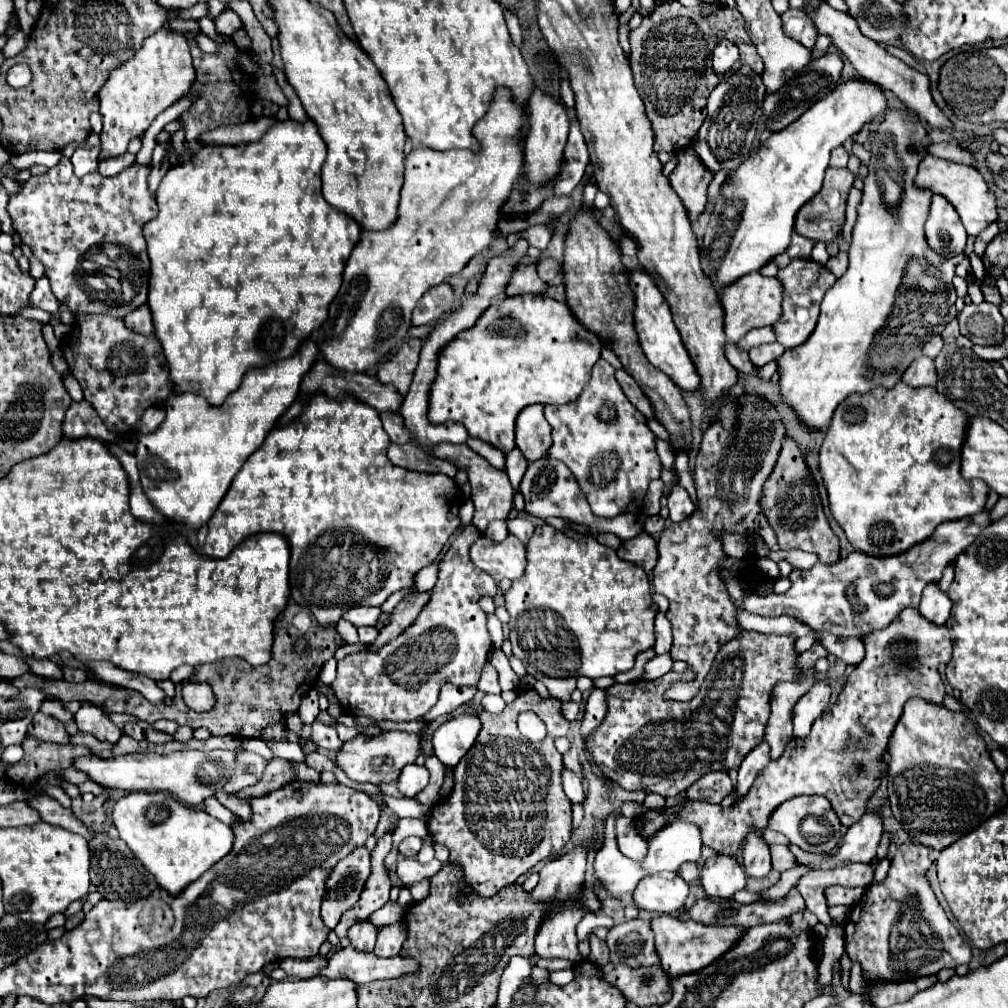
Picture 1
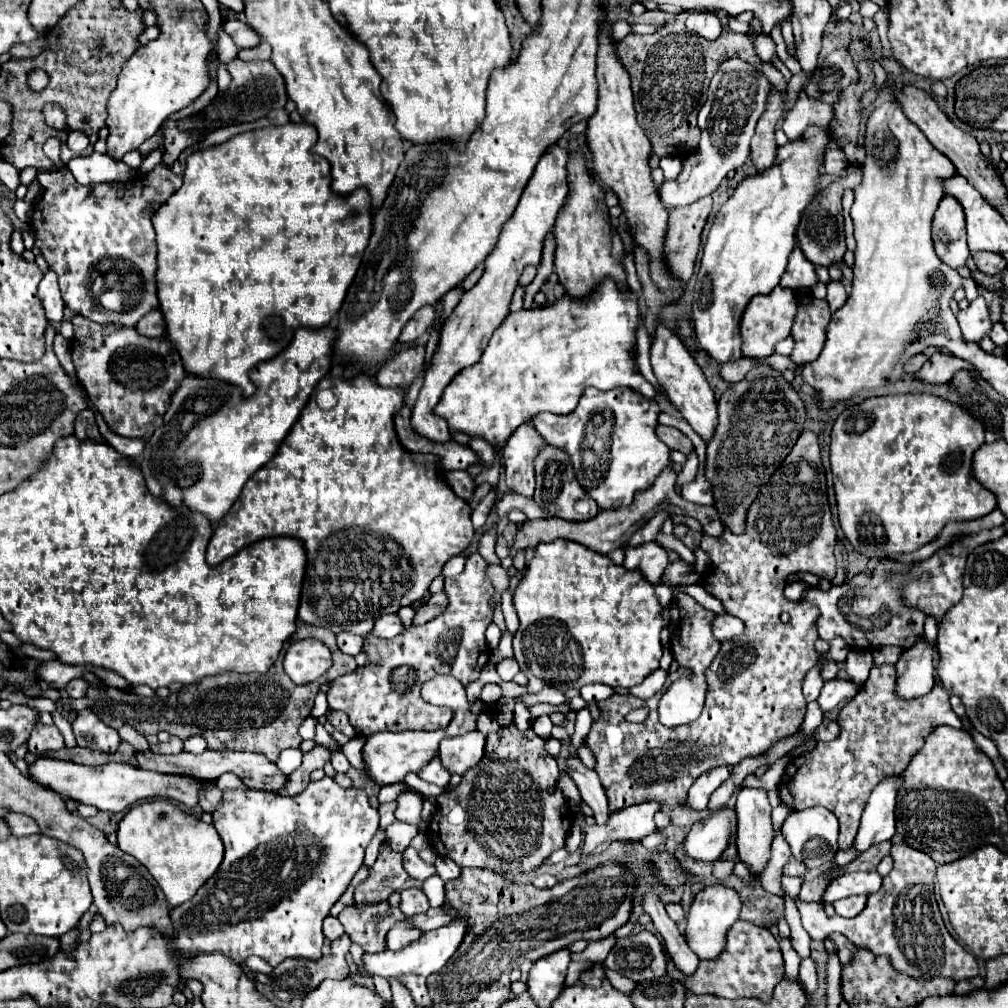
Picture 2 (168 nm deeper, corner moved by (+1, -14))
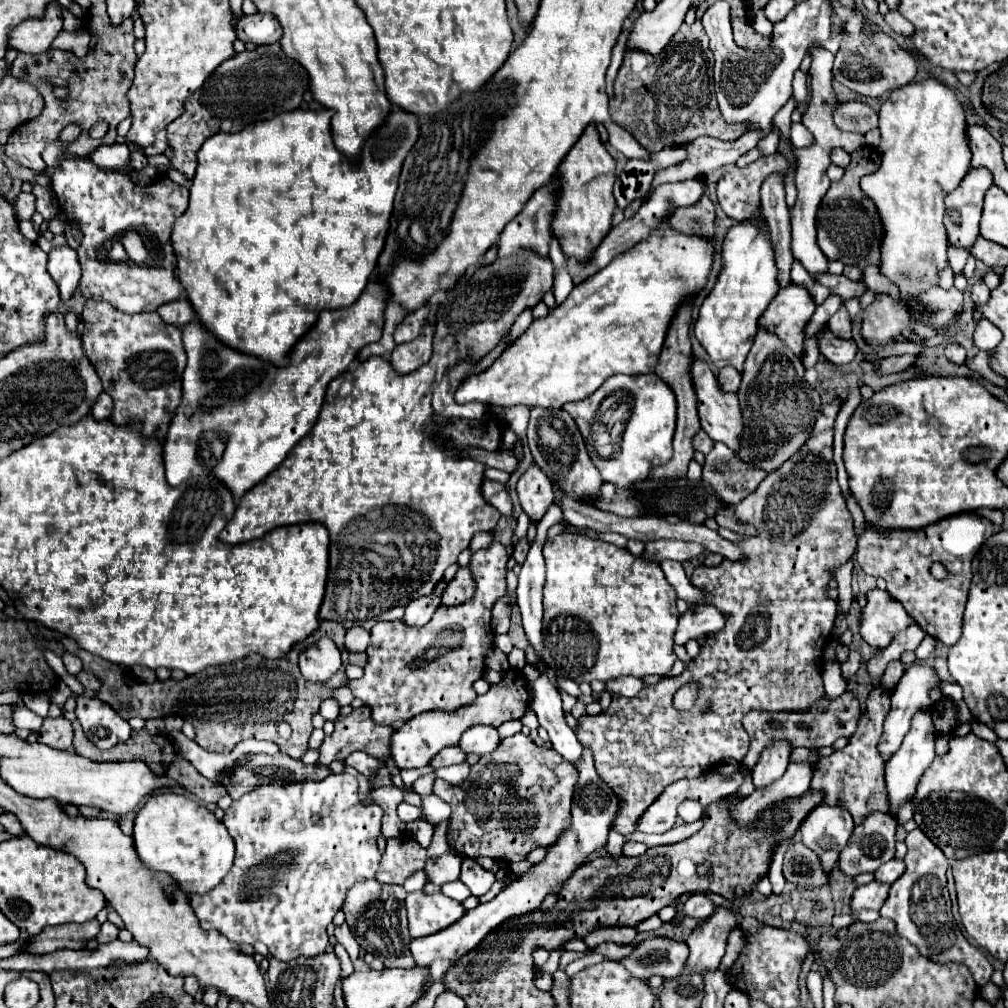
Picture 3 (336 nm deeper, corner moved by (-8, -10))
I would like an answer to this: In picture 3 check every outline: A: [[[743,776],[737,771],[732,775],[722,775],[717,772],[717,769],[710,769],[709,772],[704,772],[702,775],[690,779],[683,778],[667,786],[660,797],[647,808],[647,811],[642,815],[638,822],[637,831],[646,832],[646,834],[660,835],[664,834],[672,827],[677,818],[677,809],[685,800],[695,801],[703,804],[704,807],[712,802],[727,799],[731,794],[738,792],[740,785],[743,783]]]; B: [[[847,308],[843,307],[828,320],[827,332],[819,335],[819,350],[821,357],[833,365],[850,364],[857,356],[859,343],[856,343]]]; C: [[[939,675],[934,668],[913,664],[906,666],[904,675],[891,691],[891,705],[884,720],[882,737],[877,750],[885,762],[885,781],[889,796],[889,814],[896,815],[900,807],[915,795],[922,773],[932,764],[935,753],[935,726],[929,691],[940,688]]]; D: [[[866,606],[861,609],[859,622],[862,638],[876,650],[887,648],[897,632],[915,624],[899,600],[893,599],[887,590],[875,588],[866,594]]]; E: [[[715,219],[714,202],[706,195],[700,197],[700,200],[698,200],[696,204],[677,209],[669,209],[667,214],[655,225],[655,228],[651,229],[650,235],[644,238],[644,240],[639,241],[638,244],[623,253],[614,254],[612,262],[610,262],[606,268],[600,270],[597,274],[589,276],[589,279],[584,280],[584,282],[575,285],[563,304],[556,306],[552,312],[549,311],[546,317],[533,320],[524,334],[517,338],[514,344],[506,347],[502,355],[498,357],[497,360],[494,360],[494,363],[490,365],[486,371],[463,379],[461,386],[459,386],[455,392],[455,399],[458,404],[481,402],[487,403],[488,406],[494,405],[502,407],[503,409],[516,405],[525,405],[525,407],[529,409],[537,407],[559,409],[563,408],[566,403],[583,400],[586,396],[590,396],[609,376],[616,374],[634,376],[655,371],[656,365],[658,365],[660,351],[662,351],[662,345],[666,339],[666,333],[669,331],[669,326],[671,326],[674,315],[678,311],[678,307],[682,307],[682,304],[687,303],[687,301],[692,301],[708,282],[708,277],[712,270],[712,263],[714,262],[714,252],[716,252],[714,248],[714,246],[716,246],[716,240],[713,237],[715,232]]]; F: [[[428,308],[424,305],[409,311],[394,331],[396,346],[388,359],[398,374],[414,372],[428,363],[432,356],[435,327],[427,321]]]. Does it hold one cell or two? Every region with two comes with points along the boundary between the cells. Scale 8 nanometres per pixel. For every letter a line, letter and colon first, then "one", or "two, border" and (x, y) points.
A: one
B: two, border (827, 329), (838, 338), (854, 338)
C: two, border (929, 705), (924, 704), (910, 718), (910, 726), (903, 740), (885, 763)
D: one
E: two, border (675, 209), (668, 221), (676, 229), (680, 229), (687, 234), (712, 237)
F: two, border (426, 320), (413, 339), (396, 345)

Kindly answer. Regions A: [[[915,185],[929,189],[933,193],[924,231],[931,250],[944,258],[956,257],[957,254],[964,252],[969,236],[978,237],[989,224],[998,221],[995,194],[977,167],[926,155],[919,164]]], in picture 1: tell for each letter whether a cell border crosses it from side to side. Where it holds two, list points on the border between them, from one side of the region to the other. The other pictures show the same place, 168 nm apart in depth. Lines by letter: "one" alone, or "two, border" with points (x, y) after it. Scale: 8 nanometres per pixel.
A: two, border (933, 194), (941, 194), (946, 199), (957, 213), (963, 228), (969, 235)

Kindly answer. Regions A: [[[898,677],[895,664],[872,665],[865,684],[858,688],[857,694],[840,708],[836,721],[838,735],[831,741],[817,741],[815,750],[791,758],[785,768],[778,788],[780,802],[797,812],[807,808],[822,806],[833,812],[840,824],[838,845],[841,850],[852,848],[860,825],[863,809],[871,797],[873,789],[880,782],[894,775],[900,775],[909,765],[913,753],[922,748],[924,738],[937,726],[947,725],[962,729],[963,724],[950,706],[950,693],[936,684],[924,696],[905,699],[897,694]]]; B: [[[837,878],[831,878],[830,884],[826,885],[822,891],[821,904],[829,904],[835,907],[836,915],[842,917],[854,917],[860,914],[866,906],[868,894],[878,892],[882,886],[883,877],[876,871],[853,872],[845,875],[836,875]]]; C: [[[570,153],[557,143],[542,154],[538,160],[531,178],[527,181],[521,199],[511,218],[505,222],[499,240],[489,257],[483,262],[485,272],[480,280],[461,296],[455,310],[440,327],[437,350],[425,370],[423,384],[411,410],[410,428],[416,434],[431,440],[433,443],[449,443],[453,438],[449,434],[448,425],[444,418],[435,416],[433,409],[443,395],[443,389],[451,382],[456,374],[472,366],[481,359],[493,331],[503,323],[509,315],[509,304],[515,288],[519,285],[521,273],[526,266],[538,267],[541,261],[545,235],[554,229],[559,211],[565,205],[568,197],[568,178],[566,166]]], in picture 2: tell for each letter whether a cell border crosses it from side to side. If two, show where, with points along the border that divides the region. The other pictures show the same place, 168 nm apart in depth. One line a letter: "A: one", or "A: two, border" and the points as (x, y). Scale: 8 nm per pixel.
A: one
B: two, border (865, 897), (862, 894), (849, 895), (837, 899), (833, 903)
C: one

